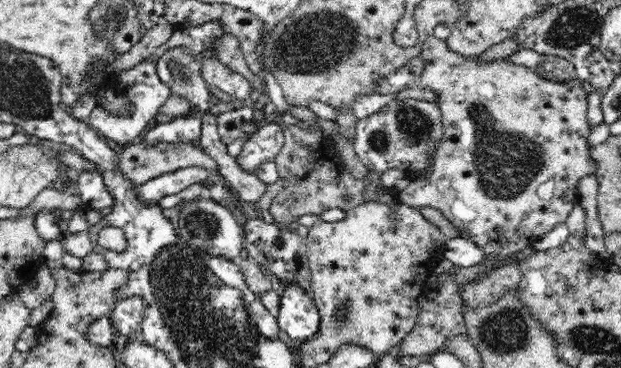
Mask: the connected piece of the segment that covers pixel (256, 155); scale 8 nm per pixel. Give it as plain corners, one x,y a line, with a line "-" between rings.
273,120
269,121
253,132
244,142
240,154
235,156
235,161
246,172
258,174
262,170
262,164
275,160
284,141
282,124

